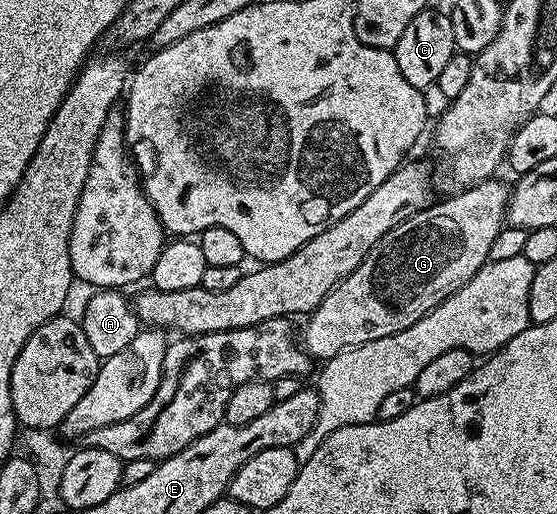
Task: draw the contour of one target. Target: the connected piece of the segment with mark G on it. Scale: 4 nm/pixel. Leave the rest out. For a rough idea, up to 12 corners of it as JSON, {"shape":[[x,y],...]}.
{"shape":[[492,177],[397,225],[306,316],[315,361],[417,325],[489,262]]}

